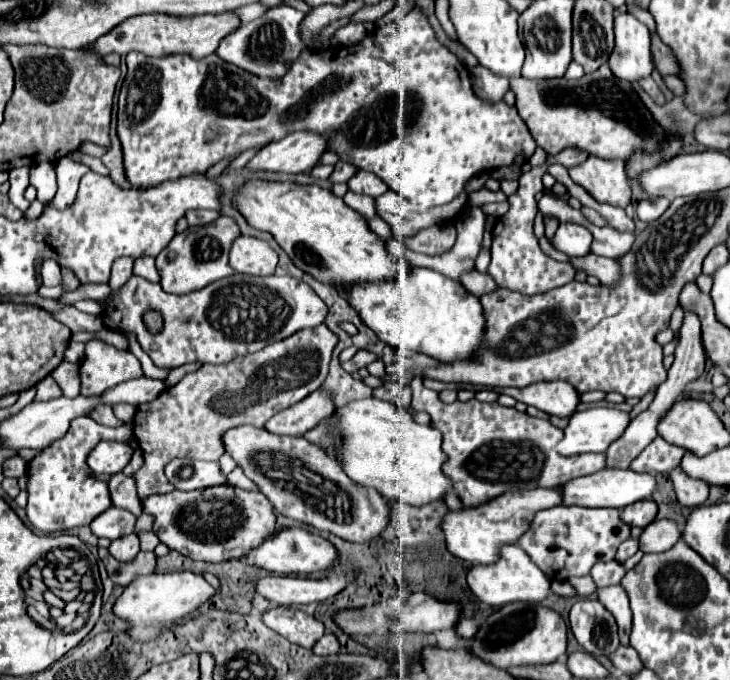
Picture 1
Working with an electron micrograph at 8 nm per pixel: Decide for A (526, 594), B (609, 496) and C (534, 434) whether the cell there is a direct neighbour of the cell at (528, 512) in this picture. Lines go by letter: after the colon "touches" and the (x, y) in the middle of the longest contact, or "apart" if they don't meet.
A: touches (497, 559)
B: touches (562, 495)
C: touches (511, 492)

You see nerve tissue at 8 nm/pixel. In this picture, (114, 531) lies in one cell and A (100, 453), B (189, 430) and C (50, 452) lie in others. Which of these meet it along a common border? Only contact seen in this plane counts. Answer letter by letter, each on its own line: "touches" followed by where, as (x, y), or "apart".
A: apart
B: apart
C: touches (100, 513)

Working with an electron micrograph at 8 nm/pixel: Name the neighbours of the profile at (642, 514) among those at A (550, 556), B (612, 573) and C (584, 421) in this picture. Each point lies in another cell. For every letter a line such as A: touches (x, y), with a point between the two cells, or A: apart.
A: touches (622, 520)
B: apart
C: apart

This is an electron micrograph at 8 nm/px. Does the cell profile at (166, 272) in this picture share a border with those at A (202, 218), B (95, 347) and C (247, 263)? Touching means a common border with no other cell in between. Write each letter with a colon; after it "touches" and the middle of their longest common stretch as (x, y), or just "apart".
A: touches (207, 223)
B: apart
C: touches (228, 254)

